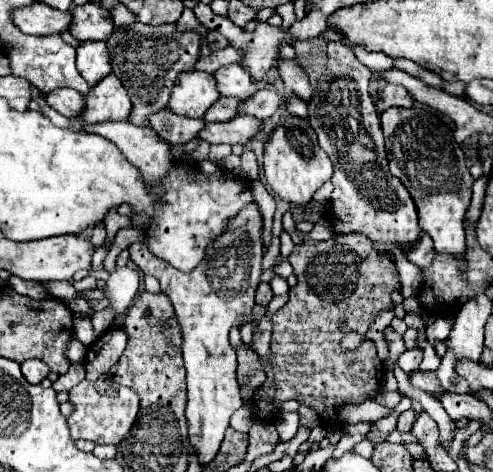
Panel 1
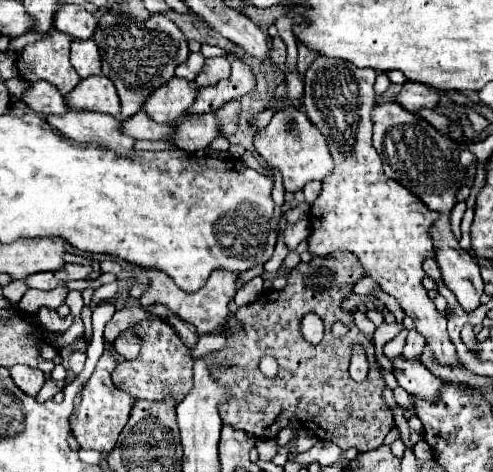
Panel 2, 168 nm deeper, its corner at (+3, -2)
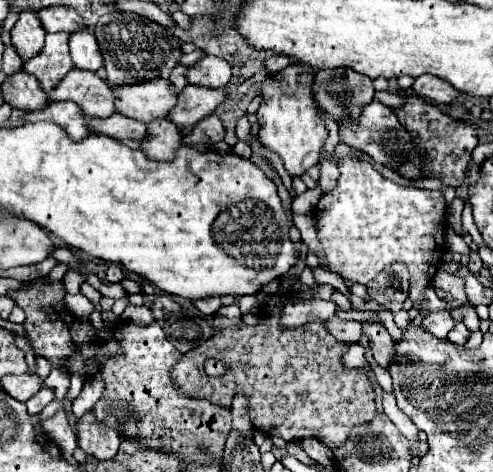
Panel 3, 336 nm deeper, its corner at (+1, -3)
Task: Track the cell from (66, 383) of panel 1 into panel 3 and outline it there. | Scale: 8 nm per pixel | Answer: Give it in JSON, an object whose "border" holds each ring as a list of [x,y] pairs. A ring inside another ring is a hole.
{"border":[[[42,388],[36,396],[32,396],[32,398],[26,402],[26,408],[28,408],[28,412],[34,416],[34,414],[38,414],[50,400],[54,400],[54,392],[52,392],[50,388]]]}

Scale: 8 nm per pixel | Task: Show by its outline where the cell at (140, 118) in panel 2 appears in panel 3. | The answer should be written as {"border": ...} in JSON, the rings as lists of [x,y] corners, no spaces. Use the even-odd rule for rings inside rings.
{"border":[[[114,112],[114,116],[110,118],[90,118],[88,120],[88,128],[90,132],[102,134],[102,136],[110,136],[114,140],[124,140],[124,138],[132,138],[132,140],[144,140],[146,138],[146,124],[126,118],[118,112]]]}

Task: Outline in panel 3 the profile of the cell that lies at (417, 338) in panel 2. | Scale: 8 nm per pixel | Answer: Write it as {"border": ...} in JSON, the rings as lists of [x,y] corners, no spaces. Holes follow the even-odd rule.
{"border":[[[442,310],[442,312],[432,312],[430,316],[424,318],[422,326],[432,332],[436,338],[446,338],[448,332],[454,328],[454,318],[450,316],[448,310]]]}

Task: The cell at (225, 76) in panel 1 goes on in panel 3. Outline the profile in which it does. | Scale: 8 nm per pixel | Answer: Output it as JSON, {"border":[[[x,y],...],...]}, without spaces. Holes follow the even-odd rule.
{"border":[[[204,56],[196,64],[188,68],[186,80],[194,86],[206,86],[206,88],[224,88],[230,82],[232,68],[226,60],[218,56]]]}

